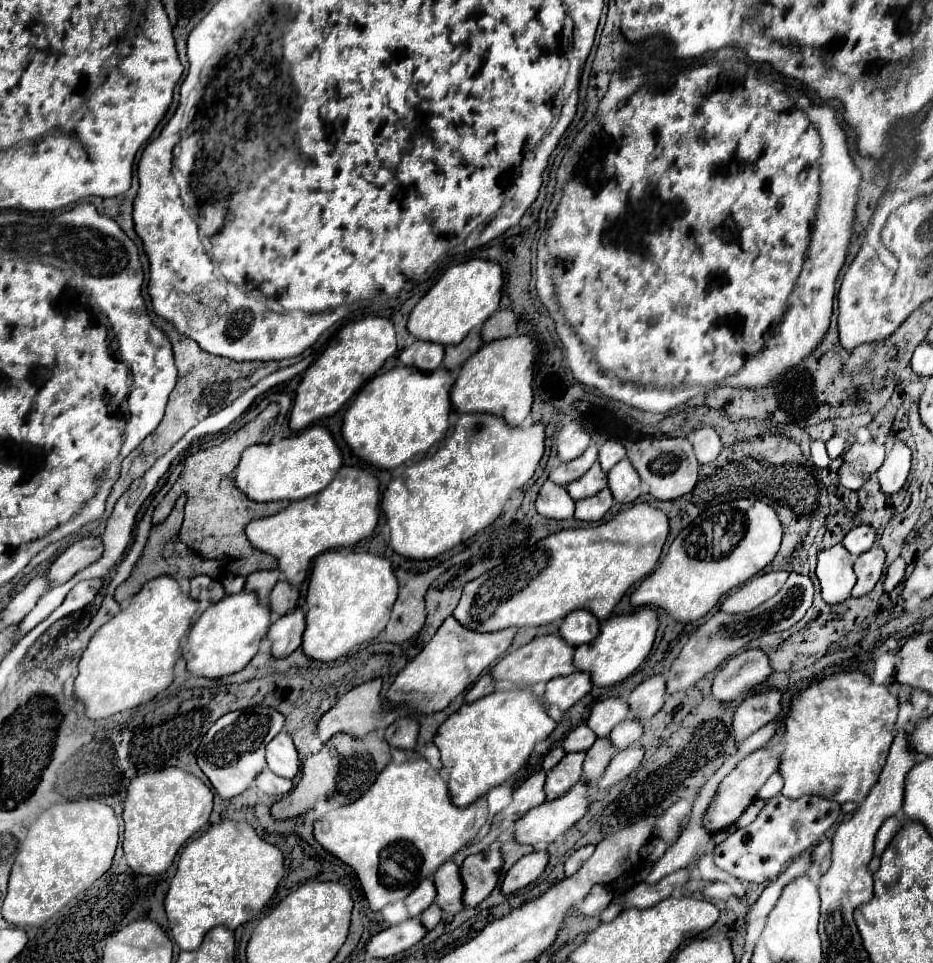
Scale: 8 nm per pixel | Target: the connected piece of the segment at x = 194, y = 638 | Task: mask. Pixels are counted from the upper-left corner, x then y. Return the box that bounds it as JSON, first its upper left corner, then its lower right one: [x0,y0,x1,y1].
[182,592,270,678]

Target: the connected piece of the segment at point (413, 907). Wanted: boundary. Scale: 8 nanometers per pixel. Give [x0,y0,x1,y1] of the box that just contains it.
[404,878,436,916]

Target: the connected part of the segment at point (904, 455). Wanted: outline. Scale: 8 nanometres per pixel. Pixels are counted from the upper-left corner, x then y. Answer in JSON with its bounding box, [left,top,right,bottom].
[878,442,912,494]

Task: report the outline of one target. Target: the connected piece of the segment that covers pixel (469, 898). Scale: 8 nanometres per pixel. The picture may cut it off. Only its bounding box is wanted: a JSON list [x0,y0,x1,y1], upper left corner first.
[462,850,504,906]

